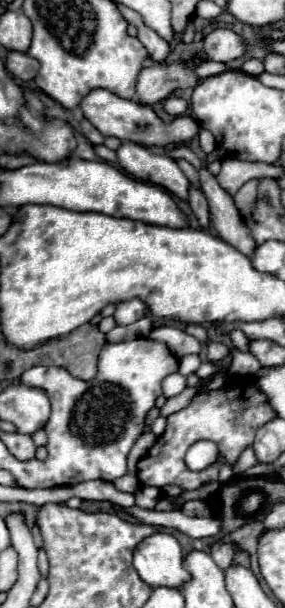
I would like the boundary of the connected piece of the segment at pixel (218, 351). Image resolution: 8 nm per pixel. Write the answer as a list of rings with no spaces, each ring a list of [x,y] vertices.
[[[210,342],[208,346],[208,360],[210,362],[220,362],[222,358],[226,358],[226,354],[230,354],[230,348],[218,342]]]

